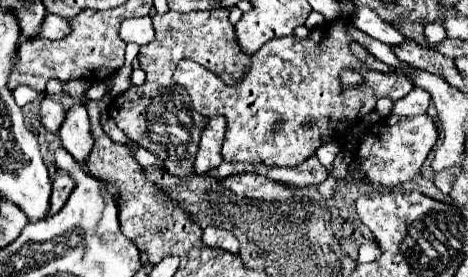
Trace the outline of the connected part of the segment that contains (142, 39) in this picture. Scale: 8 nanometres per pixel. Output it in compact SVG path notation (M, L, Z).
M142 16L142 18L126 18L120 26L120 38L124 42L136 42L140 46L148 44L154 40L154 28L152 28L152 18Z

